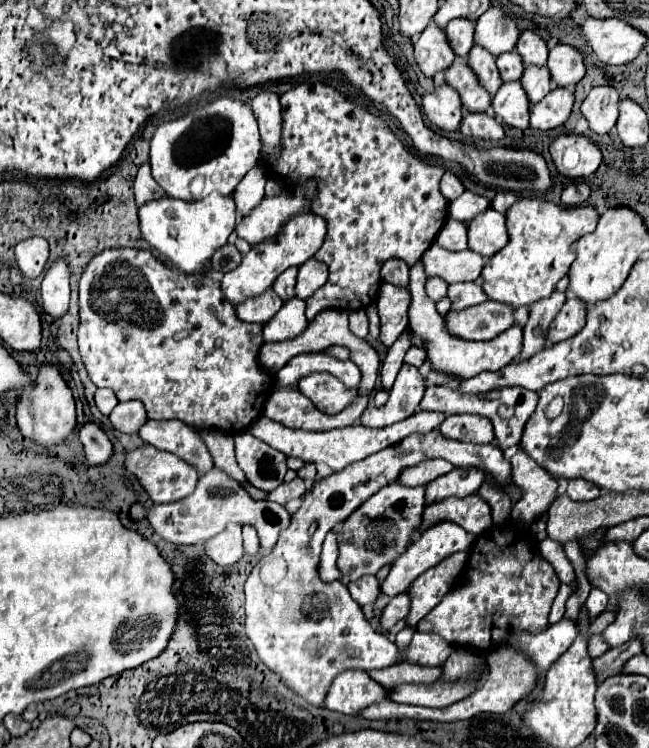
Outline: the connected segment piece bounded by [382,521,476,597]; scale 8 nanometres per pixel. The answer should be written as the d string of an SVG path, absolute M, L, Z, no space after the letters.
M444 521L444 523L438 523L438 525L430 527L428 533L424 531L422 537L416 539L414 543L411 543L410 547L392 563L390 573L388 573L388 577L386 577L384 583L382 583L382 593L388 595L388 597L396 597L396 595L408 591L410 583L412 583L416 577L420 577L424 571L428 571L430 567L434 567L436 563L440 563L444 557L448 557L448 555L452 555L452 553L456 553L456 551L468 551L474 541L476 541L475 535L466 533L460 525L454 525L454 523L450 523L450 521Z

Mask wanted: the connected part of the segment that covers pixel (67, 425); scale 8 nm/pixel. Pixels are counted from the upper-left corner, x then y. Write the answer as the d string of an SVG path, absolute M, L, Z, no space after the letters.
M44 363L38 369L38 377L34 379L34 383L18 393L16 419L22 435L44 447L62 443L76 429L76 403L56 365Z

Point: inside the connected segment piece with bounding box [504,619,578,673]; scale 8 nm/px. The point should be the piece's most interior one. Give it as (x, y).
(544, 648)

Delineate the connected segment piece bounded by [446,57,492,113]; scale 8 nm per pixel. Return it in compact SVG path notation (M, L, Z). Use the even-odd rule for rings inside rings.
M456 57L456 61L446 69L446 83L460 93L464 111L484 113L490 107L490 93L478 85L478 77L468 69L468 63L462 57Z

